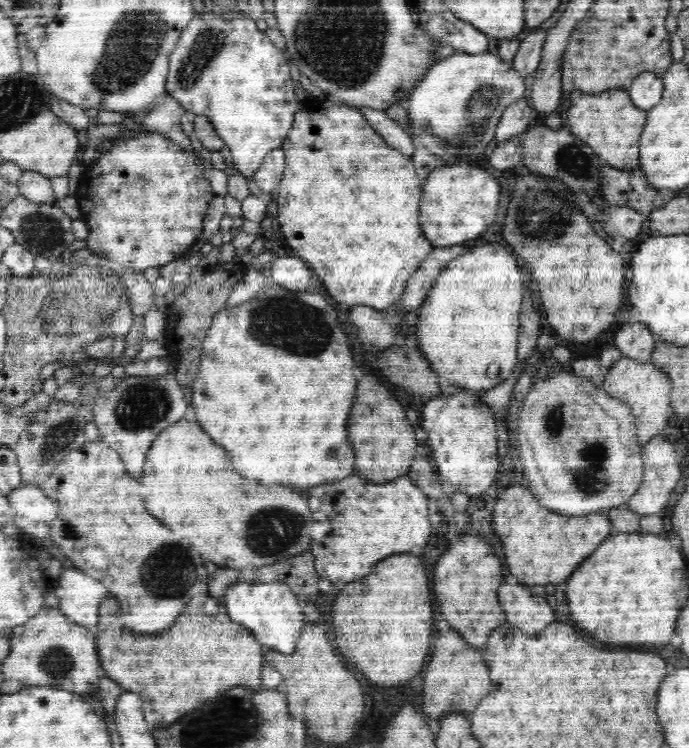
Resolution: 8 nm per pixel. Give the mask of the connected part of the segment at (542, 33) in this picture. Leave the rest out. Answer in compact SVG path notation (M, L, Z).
M533 29L525 31L516 51L515 57L510 62L512 68L524 79L530 79L533 71L540 64L542 56L542 43L547 35L548 29Z

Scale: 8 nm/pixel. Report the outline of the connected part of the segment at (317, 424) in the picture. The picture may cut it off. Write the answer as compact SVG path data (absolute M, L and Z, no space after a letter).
M272 285L272 288L264 286L252 300L238 306L226 307L213 315L209 328L202 333L199 371L194 380L192 393L188 394L190 404L198 418L196 422L204 428L204 432L230 452L238 474L244 474L244 478L260 480L260 484L296 484L306 489L306 486L332 483L334 480L348 478L350 474L356 472L352 470L352 448L348 446L348 414L352 410L354 396L356 396L356 378L352 374L354 360L352 360L348 338L344 330L338 326L336 312L326 302L324 296L310 294L310 292L296 292L280 285Z

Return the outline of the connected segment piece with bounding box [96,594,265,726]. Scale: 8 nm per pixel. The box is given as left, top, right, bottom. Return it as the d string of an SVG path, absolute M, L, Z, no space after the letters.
M196 596L192 602L186 606L184 614L172 624L168 630L162 630L158 634L136 634L130 630L118 630L116 626L106 628L106 616L99 616L99 624L96 630L104 630L104 648L97 648L98 639L96 638L96 650L100 664L104 669L105 676L116 680L124 690L136 692L140 696L146 696L152 700L156 706L158 726L170 726L174 720L184 716L186 712L194 710L200 706L200 702L216 696L220 690L230 690L232 686L248 686L252 690L260 688L262 682L262 650L264 646L252 636L250 629L246 630L244 625L236 624L228 618L227 610L222 600L214 600L210 596Z

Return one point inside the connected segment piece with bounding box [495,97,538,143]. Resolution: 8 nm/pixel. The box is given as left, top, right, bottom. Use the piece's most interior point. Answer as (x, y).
(517, 117)

